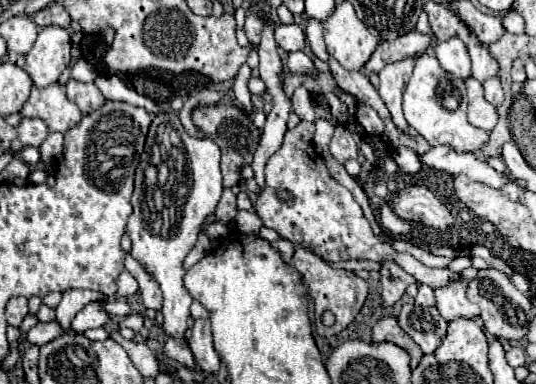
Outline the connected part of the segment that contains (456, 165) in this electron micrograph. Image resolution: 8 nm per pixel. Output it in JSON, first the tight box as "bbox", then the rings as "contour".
{"bbox":[419,146,505,188],"contour":[[[435,146],[427,150],[425,154],[419,154],[419,160],[427,164],[429,168],[449,172],[453,176],[467,174],[473,180],[479,180],[483,184],[489,184],[493,188],[501,188],[505,184],[505,178],[501,178],[489,164],[475,158],[475,154],[457,154],[449,146]]]}

